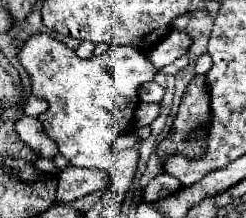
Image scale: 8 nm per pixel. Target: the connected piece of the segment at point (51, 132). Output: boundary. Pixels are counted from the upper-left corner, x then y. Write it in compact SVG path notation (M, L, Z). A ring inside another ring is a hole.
M34 34L18 52L18 60L32 80L34 98L48 102L48 110L38 116L46 136L58 144L70 164L110 170L114 162L112 144L120 132L132 130L136 110L136 90L150 82L156 68L146 64L144 52L132 46L112 46L102 56L80 58L74 48L48 34ZM128 108L128 122L126 122Z

